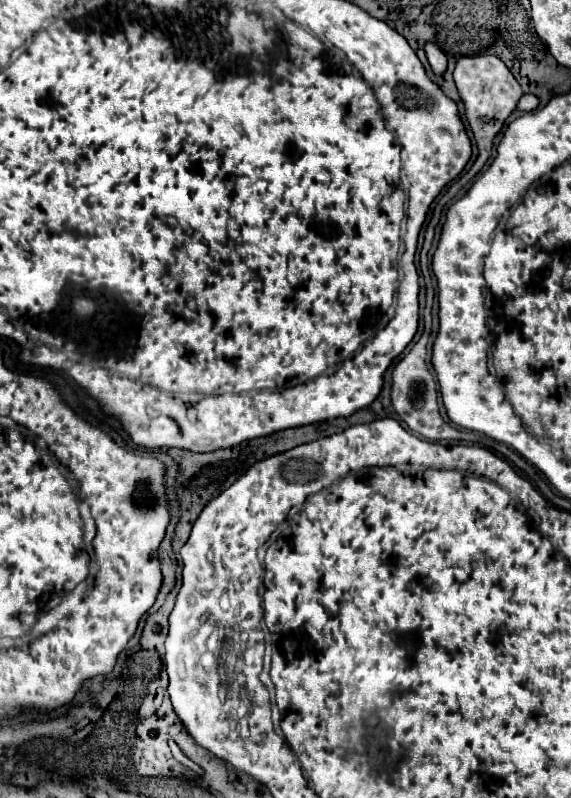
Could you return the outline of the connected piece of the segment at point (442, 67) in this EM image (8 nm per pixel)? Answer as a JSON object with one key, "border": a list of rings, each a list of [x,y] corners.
{"border":[[[428,41],[428,43],[424,45],[424,51],[426,51],[426,57],[428,57],[428,63],[430,63],[432,71],[438,73],[438,75],[444,73],[444,71],[446,71],[446,65],[448,65],[446,53],[444,53],[436,43],[432,43],[432,41]]]}

